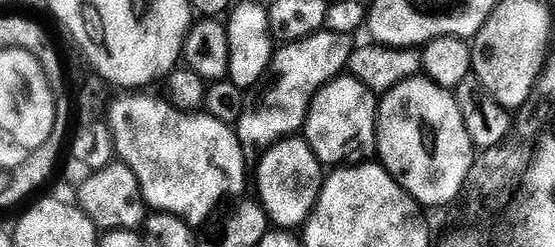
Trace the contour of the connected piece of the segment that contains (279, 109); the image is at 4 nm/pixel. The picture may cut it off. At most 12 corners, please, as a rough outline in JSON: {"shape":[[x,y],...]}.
{"shape":[[352,37],[281,44],[245,108],[245,154],[299,134],[316,92],[347,70]]}

